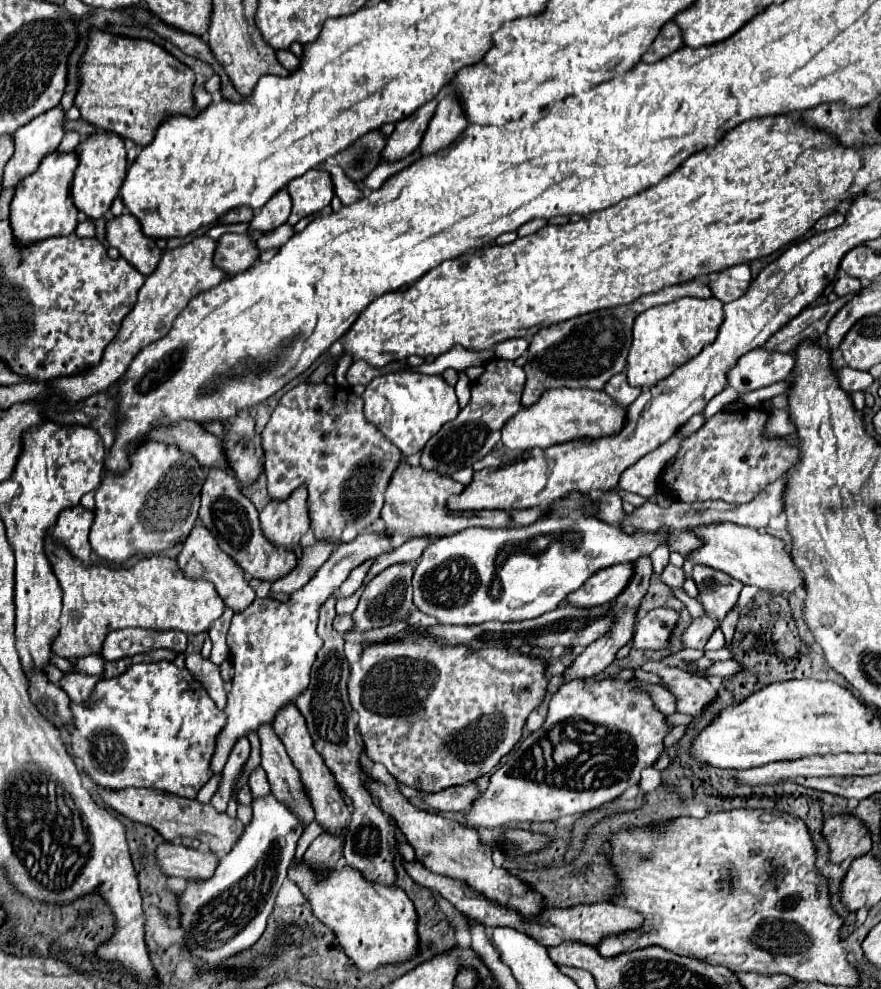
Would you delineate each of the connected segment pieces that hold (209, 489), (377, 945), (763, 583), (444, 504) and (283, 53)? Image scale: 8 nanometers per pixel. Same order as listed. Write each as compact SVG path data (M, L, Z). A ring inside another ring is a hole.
M208 468L202 492L200 492L200 520L214 534L218 546L236 560L236 564L252 578L274 582L296 568L296 554L284 548L274 548L260 530L258 510L240 492L236 478L220 468Z
M292 862L288 878L300 886L316 918L334 930L340 946L360 970L374 972L380 966L402 966L420 956L420 938L416 932L418 914L412 900L400 888L368 882L350 866L330 876L318 876L304 862Z
M714 522L690 528L692 534L702 542L696 550L686 554L684 558L688 562L708 566L714 570L720 570L742 584L758 586L760 590L768 590L774 594L780 592L794 592L798 586L802 586L802 576L796 572L796 566L790 562L790 554L786 552L786 544L770 534L760 534L754 528L746 528L732 522Z
M402 462L394 472L392 484L388 486L382 520L386 530L402 534L406 538L440 538L450 536L452 532L460 532L468 526L484 526L484 528L506 528L512 524L512 516L506 510L490 510L478 514L462 514L452 512L448 508L448 498L464 492L464 484L452 480L450 476L440 476L438 472L424 472L420 466L410 466Z
M276 50L276 58L278 62L288 70L288 68L296 68L296 56L290 50Z

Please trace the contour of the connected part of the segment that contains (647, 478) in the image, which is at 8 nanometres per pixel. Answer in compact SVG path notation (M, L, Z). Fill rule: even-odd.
M694 414L670 440L666 440L656 450L652 450L644 458L640 458L636 464L626 468L620 476L618 486L628 492L636 492L644 498L654 496L656 488L658 488L658 478L662 474L662 468L666 466L666 460L678 452L680 440L684 440L684 436L694 434L702 424L704 424L702 414Z

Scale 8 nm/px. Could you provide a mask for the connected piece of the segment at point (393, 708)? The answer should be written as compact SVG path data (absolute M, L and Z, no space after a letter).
M376 644L376 648L368 648L368 652L362 652L360 660L352 666L352 674L348 680L348 694L350 704L358 712L358 728L362 728L362 738L366 746L366 754L372 762L380 762L386 766L386 770L402 784L408 784L416 788L418 792L438 792L442 788L474 782L476 778L488 774L520 740L522 728L526 724L528 714L538 708L538 704L544 700L546 692L546 676L544 666L534 664L530 658L522 654L510 654L508 650L500 648L482 648L482 650L470 650L464 646L456 648L436 648L436 644Z

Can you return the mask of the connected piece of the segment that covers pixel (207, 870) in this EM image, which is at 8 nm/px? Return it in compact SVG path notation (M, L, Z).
M164 842L156 848L156 862L166 876L180 876L184 880L198 880L212 876L218 864L218 856L208 850L194 850Z

